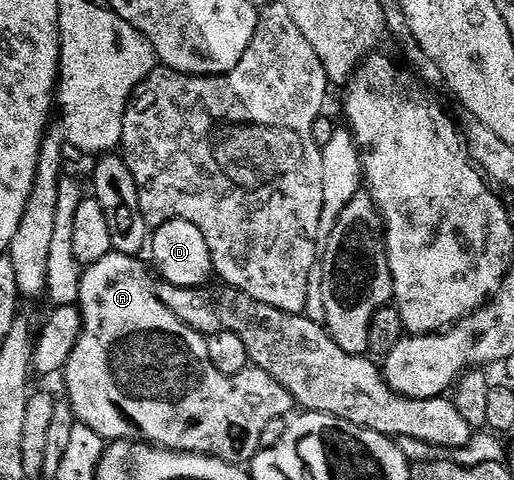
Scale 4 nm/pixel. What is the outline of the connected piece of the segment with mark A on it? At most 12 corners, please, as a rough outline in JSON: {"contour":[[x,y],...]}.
{"contour":[[134,254],[79,275],[66,401],[104,440],[247,464],[291,394],[222,374]]}

